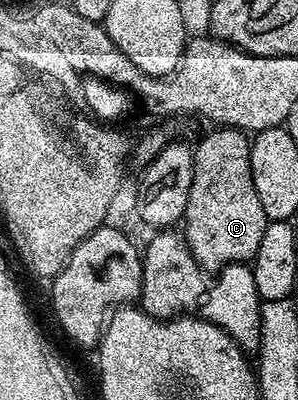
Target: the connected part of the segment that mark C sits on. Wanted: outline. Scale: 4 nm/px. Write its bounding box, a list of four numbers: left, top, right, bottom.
[184,128,268,272]

